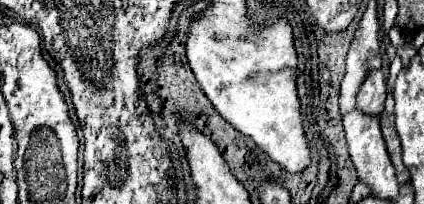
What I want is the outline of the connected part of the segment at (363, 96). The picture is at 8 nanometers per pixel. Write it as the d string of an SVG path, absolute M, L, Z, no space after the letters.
M372 70L364 78L364 84L360 86L356 94L356 108L368 112L368 114L378 114L384 110L384 100L386 100L386 78L382 70Z

